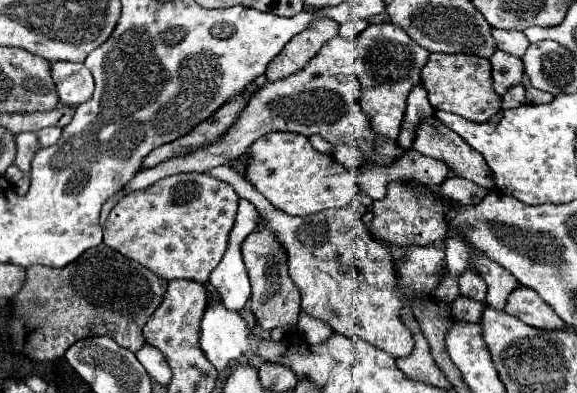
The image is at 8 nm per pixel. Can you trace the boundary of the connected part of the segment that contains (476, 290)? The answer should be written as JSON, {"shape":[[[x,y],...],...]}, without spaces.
{"shape":[[[464,270],[458,276],[458,284],[460,284],[460,294],[478,302],[486,300],[486,282],[482,280],[482,276],[478,272],[472,270]]]}

